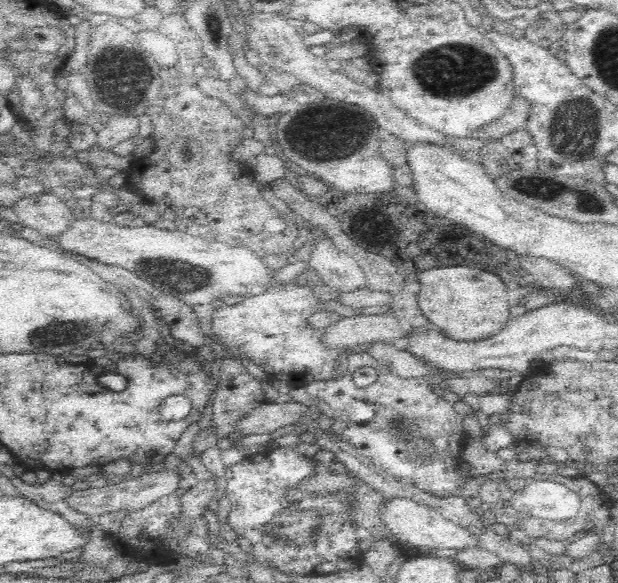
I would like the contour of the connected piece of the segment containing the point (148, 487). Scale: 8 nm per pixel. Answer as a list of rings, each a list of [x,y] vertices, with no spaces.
[[[164,470],[161,472],[144,473],[128,481],[110,481],[109,485],[104,488],[90,488],[86,490],[72,491],[64,498],[64,503],[80,514],[97,517],[104,512],[119,511],[122,509],[140,509],[148,506],[150,502],[158,500],[162,496],[168,496],[180,492],[180,477],[176,470]]]

